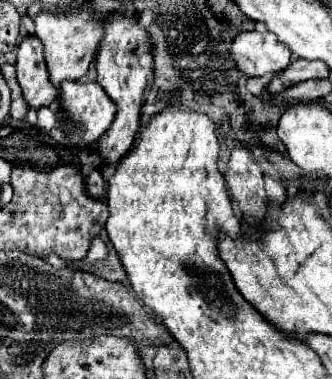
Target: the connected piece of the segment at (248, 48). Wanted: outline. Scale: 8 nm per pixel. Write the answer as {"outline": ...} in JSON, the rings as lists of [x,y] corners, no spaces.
{"outline":[[[270,30],[242,32],[232,42],[232,58],[240,72],[246,76],[264,76],[282,72],[290,62],[292,54],[284,42],[278,42]]]}

